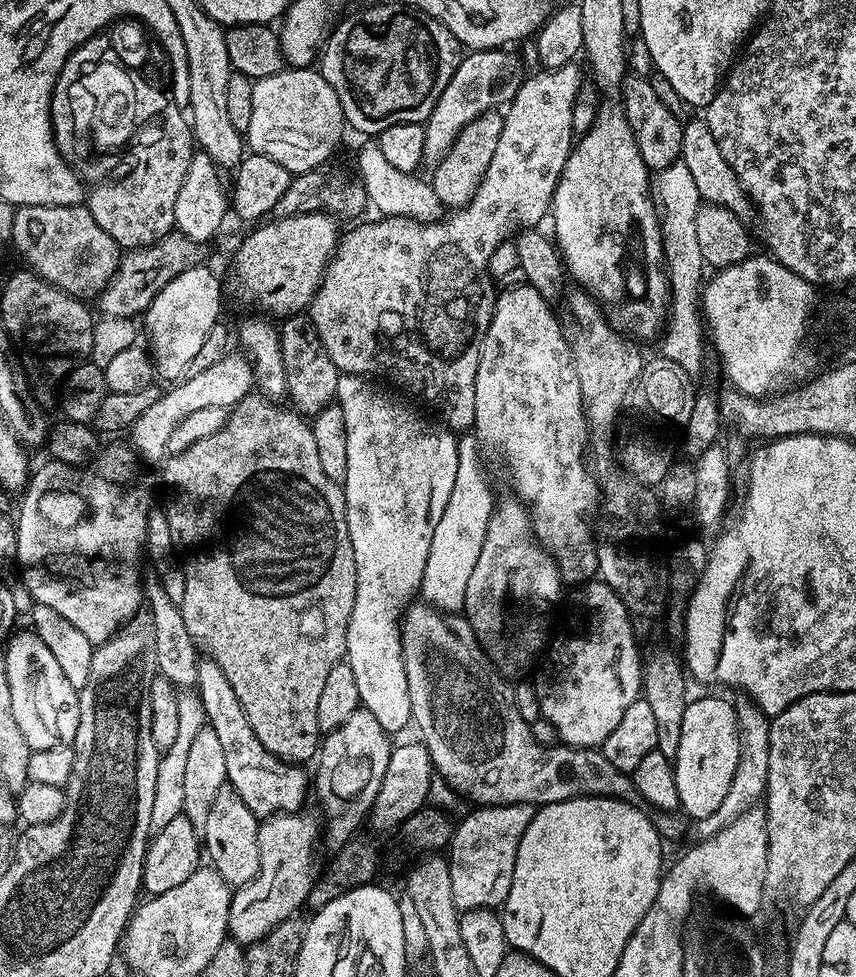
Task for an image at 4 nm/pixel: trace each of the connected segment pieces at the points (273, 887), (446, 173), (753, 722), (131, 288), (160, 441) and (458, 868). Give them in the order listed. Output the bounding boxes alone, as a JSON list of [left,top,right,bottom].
[[228,810,322,946],[431,111,503,209],[699,699,770,838],[100,234,198,317],[130,351,253,465],[446,804,534,912]]

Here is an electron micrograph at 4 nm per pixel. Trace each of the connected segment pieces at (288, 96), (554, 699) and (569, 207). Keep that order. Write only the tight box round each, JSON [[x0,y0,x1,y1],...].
[[246,66,346,174],[534,578,642,749],[550,94,670,340]]

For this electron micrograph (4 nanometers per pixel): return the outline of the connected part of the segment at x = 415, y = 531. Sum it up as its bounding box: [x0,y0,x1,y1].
[335,374,462,734]

